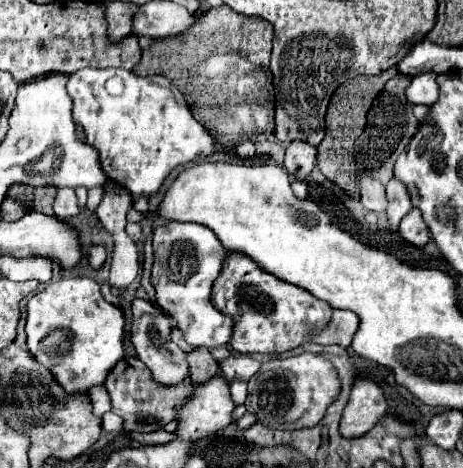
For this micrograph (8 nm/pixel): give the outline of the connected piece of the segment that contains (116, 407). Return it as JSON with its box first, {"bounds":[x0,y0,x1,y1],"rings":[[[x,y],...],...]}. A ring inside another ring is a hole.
{"bounds":[105,357,191,433],"rings":[[[125,357],[109,373],[109,377],[105,379],[105,387],[111,395],[111,411],[123,419],[125,431],[151,433],[163,429],[165,423],[175,419],[177,407],[185,397],[189,397],[191,383],[183,381],[179,385],[161,385],[153,379],[151,371],[143,361],[139,361],[137,357]]]}

